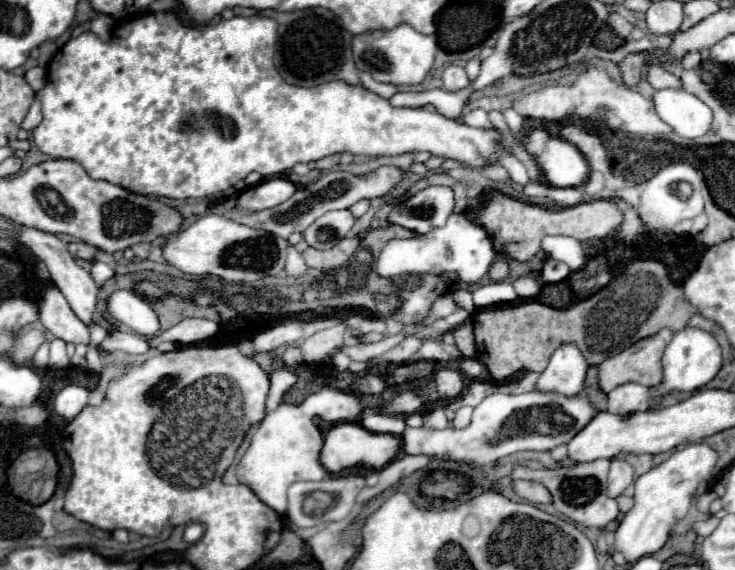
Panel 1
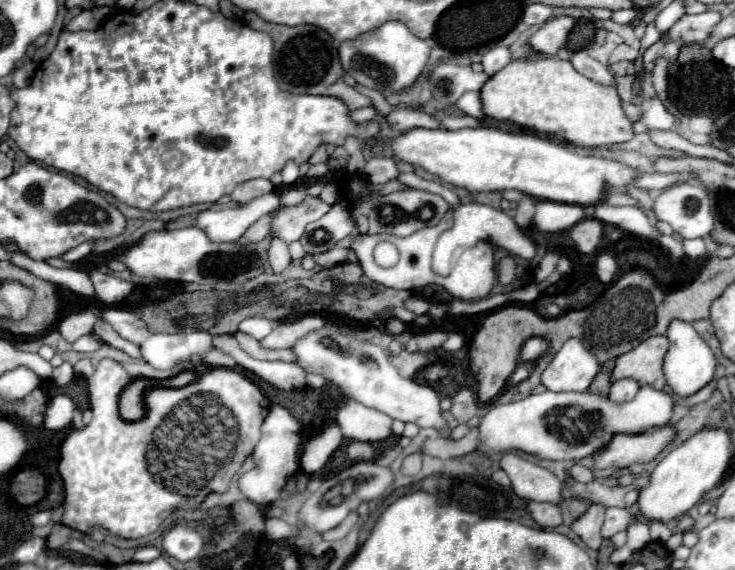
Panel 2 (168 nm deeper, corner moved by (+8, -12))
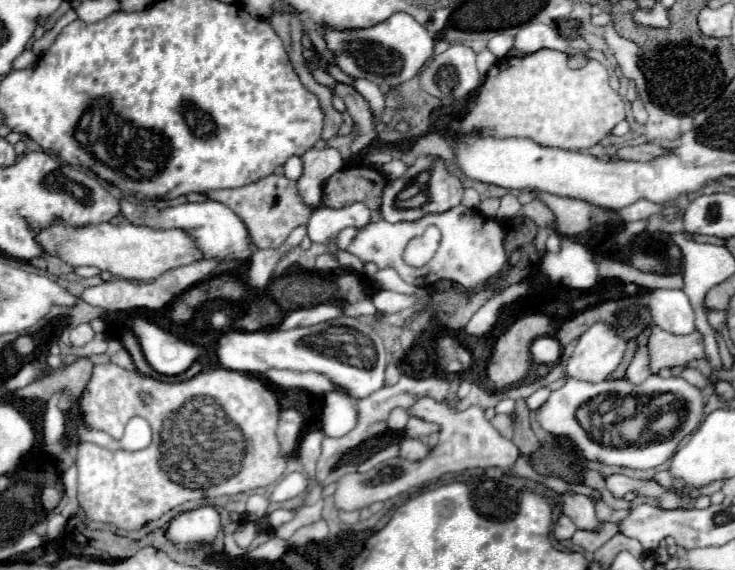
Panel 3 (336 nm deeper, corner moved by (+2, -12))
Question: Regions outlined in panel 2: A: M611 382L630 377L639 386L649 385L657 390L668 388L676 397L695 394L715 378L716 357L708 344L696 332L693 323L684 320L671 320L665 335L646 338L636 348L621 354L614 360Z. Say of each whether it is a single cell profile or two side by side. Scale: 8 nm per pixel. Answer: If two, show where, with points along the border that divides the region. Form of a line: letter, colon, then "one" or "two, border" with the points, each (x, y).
A: two, border (665, 334), (668, 340), (668, 348), (662, 361), (662, 370), (667, 387)

